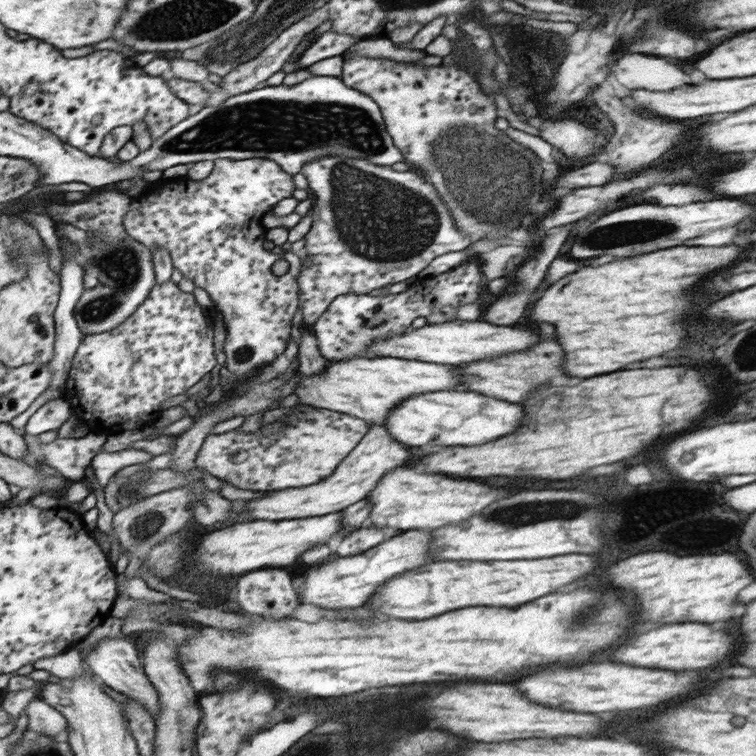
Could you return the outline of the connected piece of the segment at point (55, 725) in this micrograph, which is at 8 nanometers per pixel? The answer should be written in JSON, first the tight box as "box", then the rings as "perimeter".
{"box":[26,699,69,738],"perimeter":[[[45,699],[32,701],[26,713],[30,718],[29,728],[56,738],[61,738],[63,735],[67,737],[69,730],[67,716]]]}

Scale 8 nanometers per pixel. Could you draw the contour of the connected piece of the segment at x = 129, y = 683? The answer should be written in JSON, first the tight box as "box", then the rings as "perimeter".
{"box":[86,634,162,720],"perimeter":[[[123,634],[115,638],[106,638],[100,640],[98,646],[86,657],[86,661],[92,670],[96,672],[104,683],[114,690],[126,694],[133,699],[142,701],[154,715],[154,719],[158,720],[162,713],[162,702],[160,702],[160,692],[145,669],[145,664],[141,658],[139,644],[134,644],[130,637]]]}

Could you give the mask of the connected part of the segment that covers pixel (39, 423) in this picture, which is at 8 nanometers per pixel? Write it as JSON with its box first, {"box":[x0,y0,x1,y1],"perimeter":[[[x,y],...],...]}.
{"box":[26,398,73,440],"perimeter":[[[66,398],[56,399],[46,403],[28,422],[26,436],[33,440],[36,436],[60,430],[72,418],[73,406]]]}

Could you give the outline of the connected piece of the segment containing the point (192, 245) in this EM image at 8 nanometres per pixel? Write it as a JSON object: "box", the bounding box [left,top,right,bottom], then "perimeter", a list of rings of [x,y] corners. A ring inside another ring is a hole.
{"box":[126,158,302,384],"perimeter":[[[220,158],[216,161],[216,169],[212,176],[206,178],[206,180],[188,180],[188,190],[181,186],[174,186],[175,179],[168,179],[165,177],[157,176],[157,184],[154,183],[150,191],[142,193],[134,200],[134,204],[130,207],[130,213],[126,215],[126,228],[129,231],[129,236],[134,237],[137,241],[144,242],[146,246],[150,247],[150,250],[156,251],[157,248],[166,248],[172,255],[174,266],[176,266],[186,278],[191,279],[196,286],[204,288],[208,294],[210,294],[213,300],[214,310],[216,314],[224,318],[227,329],[227,339],[224,345],[224,351],[227,356],[226,367],[235,376],[236,381],[240,381],[241,384],[244,380],[256,376],[254,372],[264,366],[264,364],[270,364],[280,352],[284,352],[284,348],[288,346],[288,336],[290,336],[290,320],[298,308],[298,276],[300,276],[300,266],[302,265],[301,253],[292,253],[288,251],[286,254],[276,254],[272,251],[266,250],[263,247],[266,242],[267,229],[262,224],[262,217],[268,209],[272,209],[273,206],[284,200],[284,198],[292,197],[292,193],[296,189],[296,186],[292,184],[292,176],[281,170],[279,163],[263,159],[263,158],[249,158],[246,160],[232,160],[231,158]],[[285,259],[289,262],[289,269],[286,274],[277,276],[272,273],[272,265],[276,260]]]}

